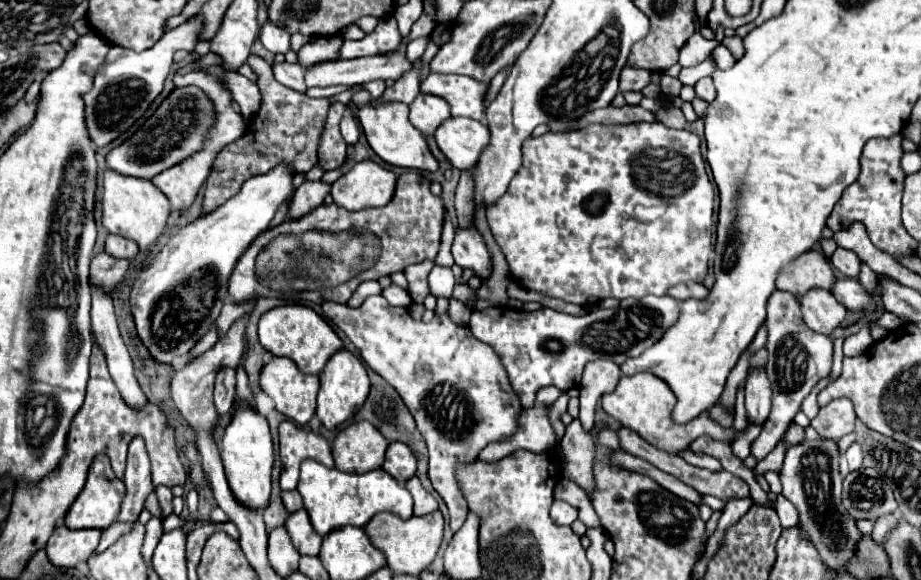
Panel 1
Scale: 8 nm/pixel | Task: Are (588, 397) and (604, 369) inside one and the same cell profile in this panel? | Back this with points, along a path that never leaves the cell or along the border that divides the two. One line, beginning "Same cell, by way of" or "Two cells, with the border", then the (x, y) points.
Same cell, by way of (596, 383)

